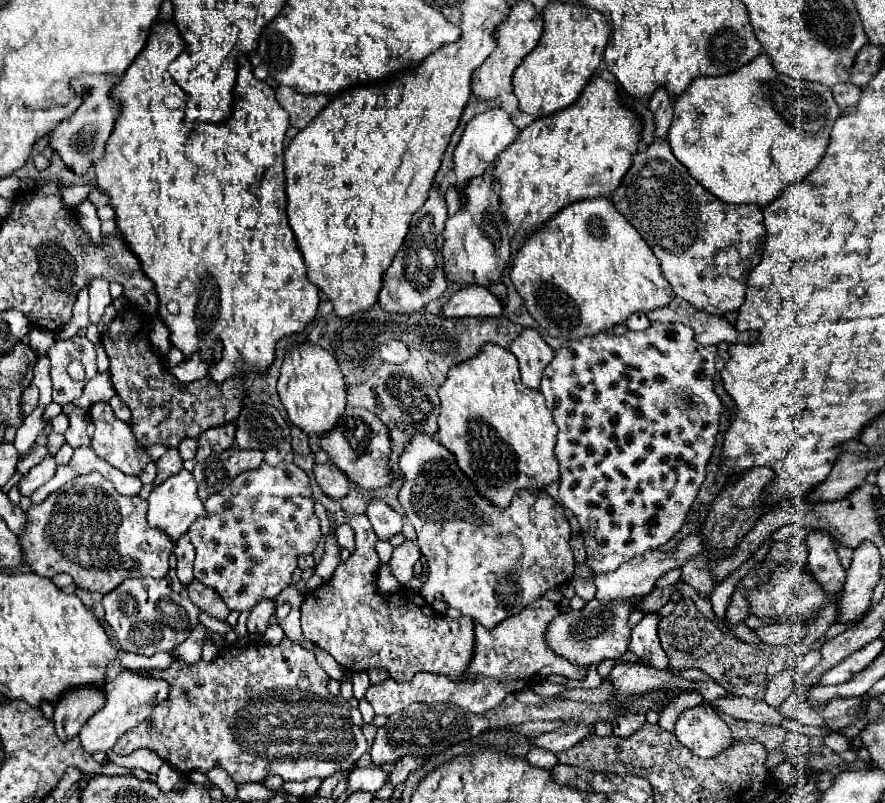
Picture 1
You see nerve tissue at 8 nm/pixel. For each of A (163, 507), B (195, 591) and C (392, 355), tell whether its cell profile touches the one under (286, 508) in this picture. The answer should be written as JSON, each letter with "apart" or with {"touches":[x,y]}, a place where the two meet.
{"A":{"touches":[198,518]},"B":{"touches":[215,592]},"C":"apart"}

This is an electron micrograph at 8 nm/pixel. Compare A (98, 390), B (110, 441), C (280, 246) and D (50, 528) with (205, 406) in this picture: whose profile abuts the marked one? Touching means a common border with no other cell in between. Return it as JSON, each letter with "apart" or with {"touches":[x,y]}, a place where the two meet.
{"A":{"touches":[112,383]},"B":{"touches":[135,436]},"C":{"touches":[225,379]},"D":"apart"}

